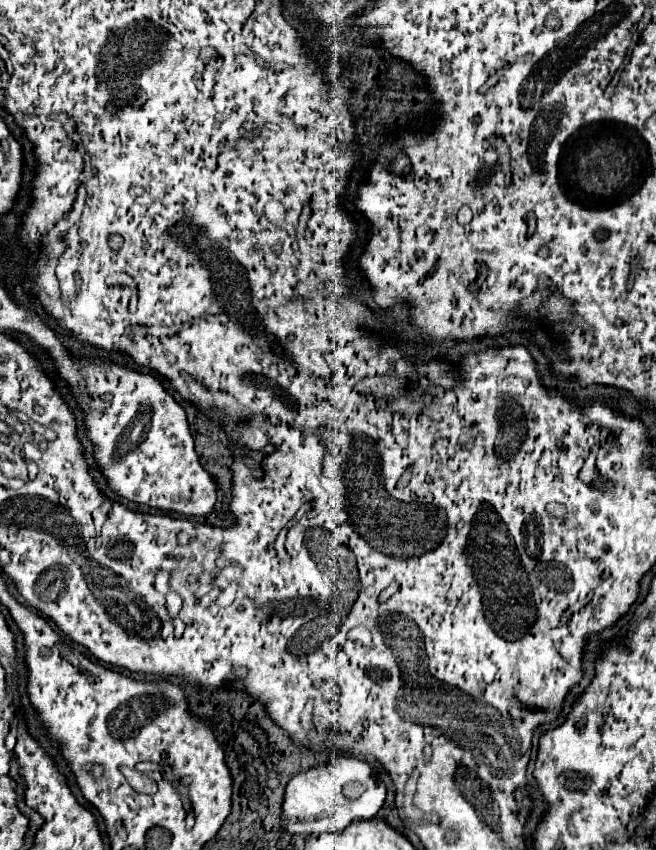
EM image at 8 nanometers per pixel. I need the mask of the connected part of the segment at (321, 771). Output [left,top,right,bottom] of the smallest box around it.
[281,756,385,834]

